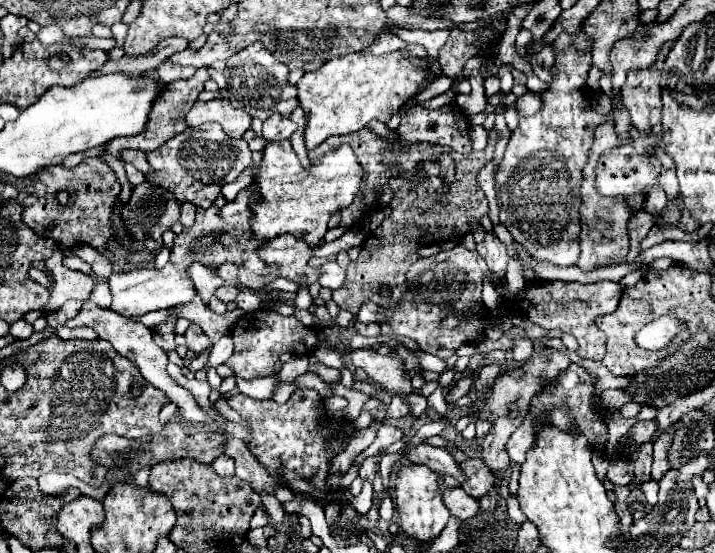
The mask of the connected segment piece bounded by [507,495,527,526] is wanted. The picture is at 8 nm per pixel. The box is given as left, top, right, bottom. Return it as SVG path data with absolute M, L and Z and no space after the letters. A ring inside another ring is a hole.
M510 495L507 498L507 513L511 521L518 526L521 526L527 521L527 518L521 512L517 498Z

